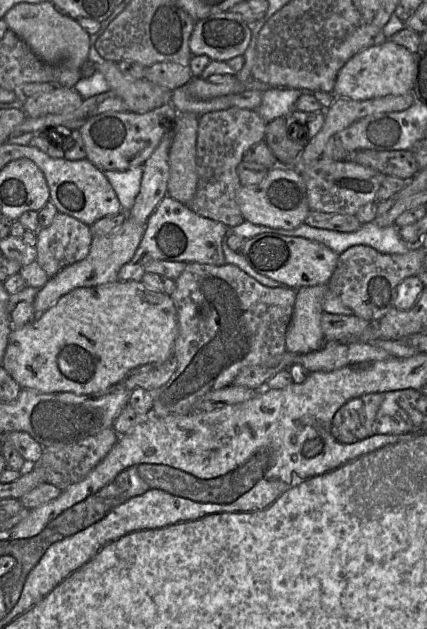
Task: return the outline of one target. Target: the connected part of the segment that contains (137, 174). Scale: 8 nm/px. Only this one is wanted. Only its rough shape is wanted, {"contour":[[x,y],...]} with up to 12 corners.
{"contour":[[143,166],[103,171],[125,214],[140,191]]}

